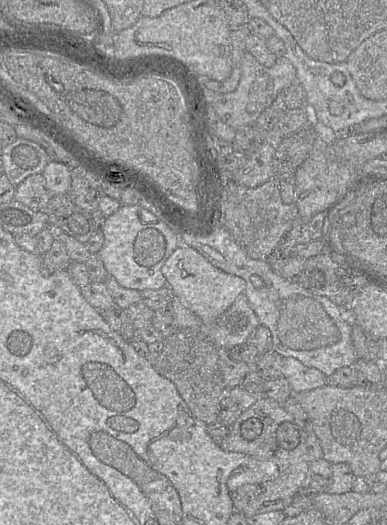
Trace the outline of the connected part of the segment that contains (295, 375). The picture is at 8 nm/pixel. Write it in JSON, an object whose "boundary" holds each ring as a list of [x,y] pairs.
{"boundary":[[[283,358],[283,377],[289,382],[293,393],[314,390],[326,385],[326,376],[319,370],[303,365],[295,358]]]}

